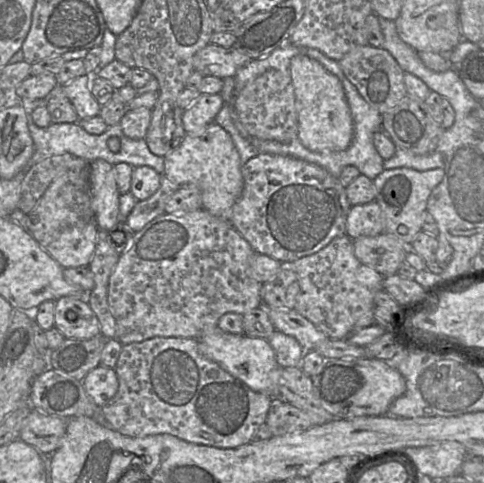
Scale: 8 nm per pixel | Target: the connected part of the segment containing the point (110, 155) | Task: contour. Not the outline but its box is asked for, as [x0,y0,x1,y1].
[29,120,165,175]

